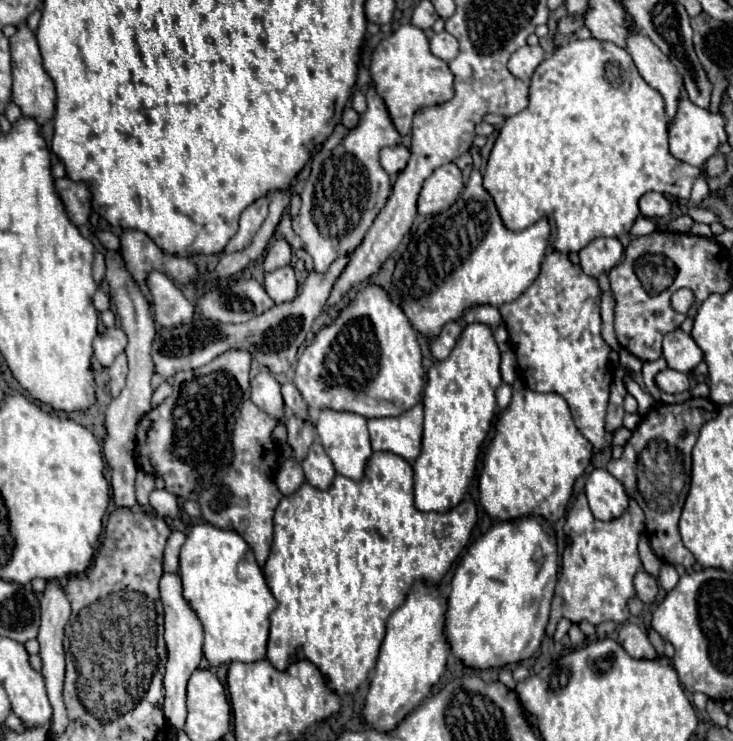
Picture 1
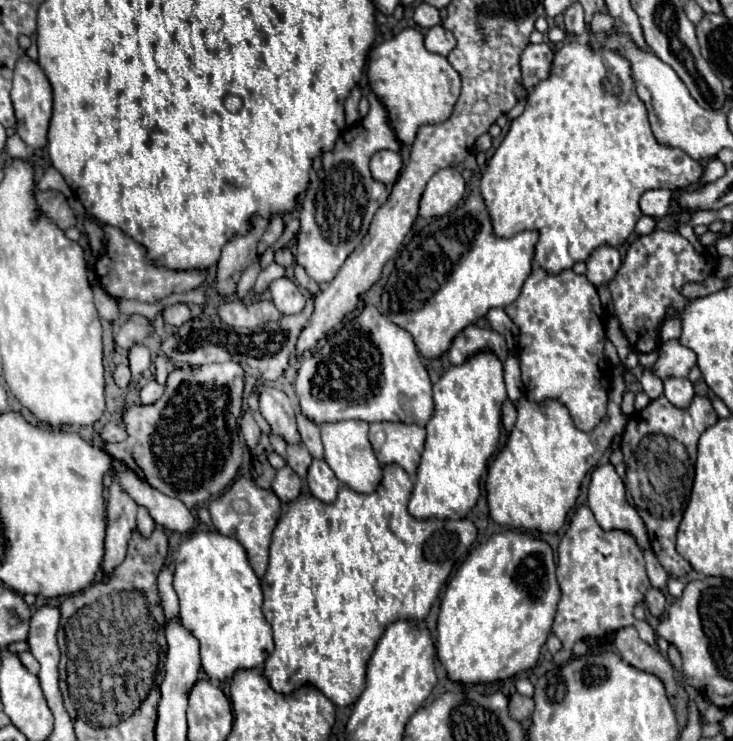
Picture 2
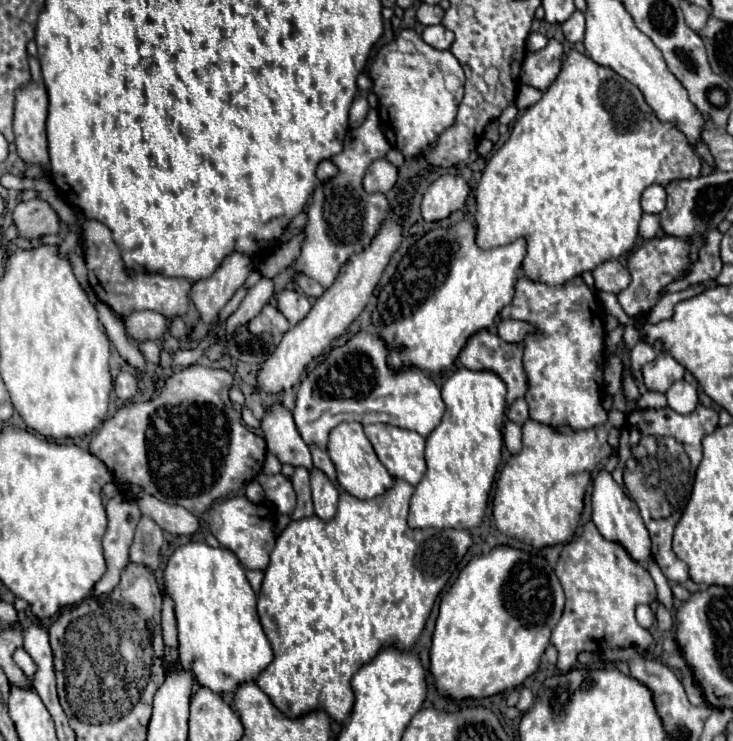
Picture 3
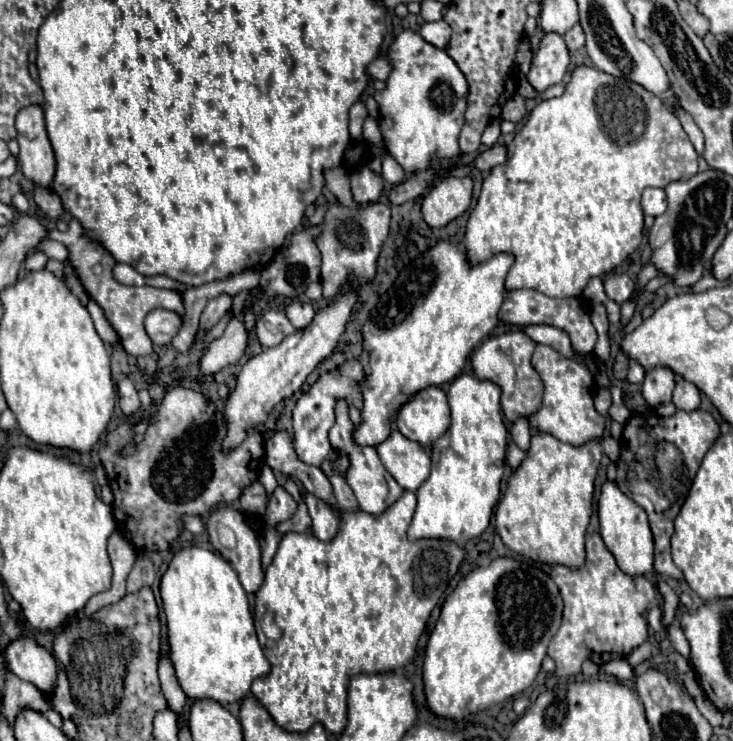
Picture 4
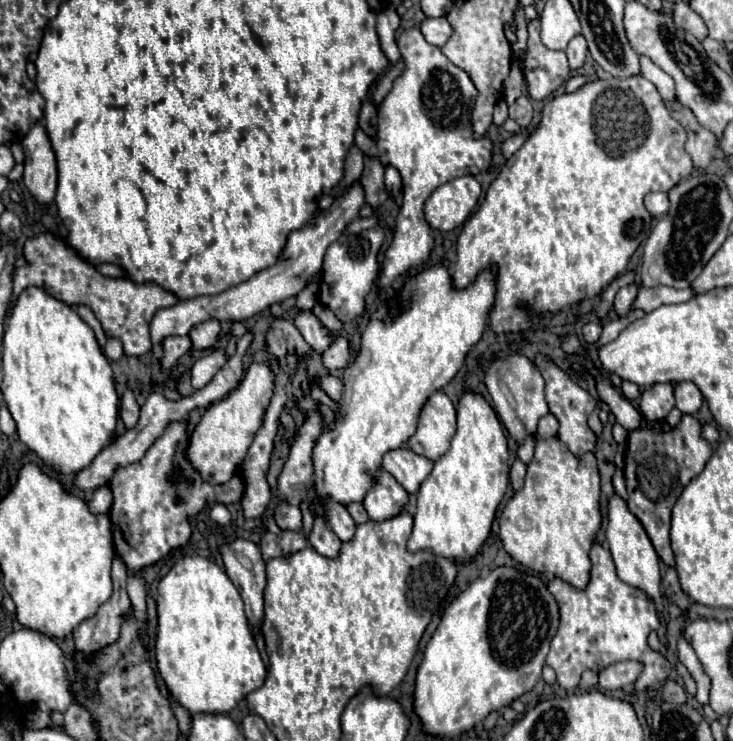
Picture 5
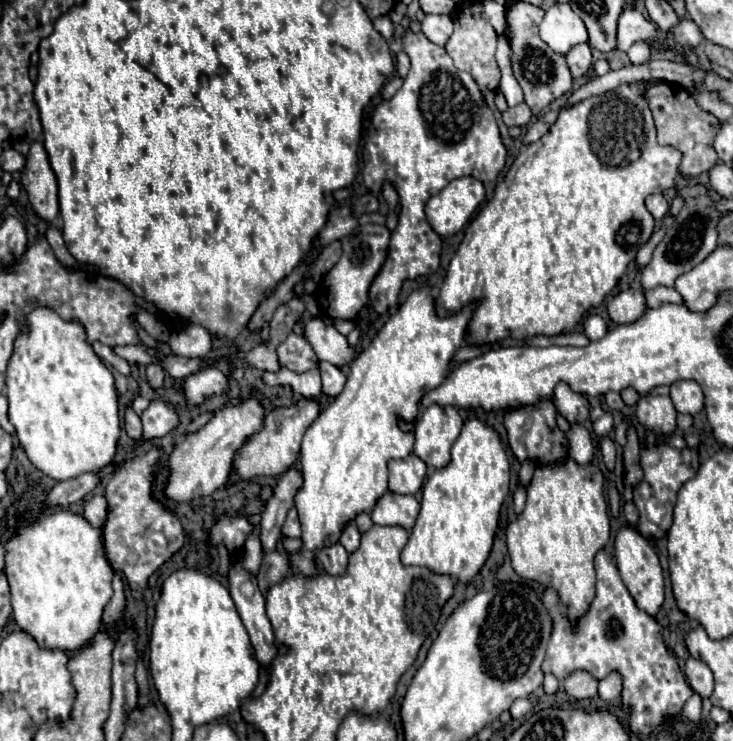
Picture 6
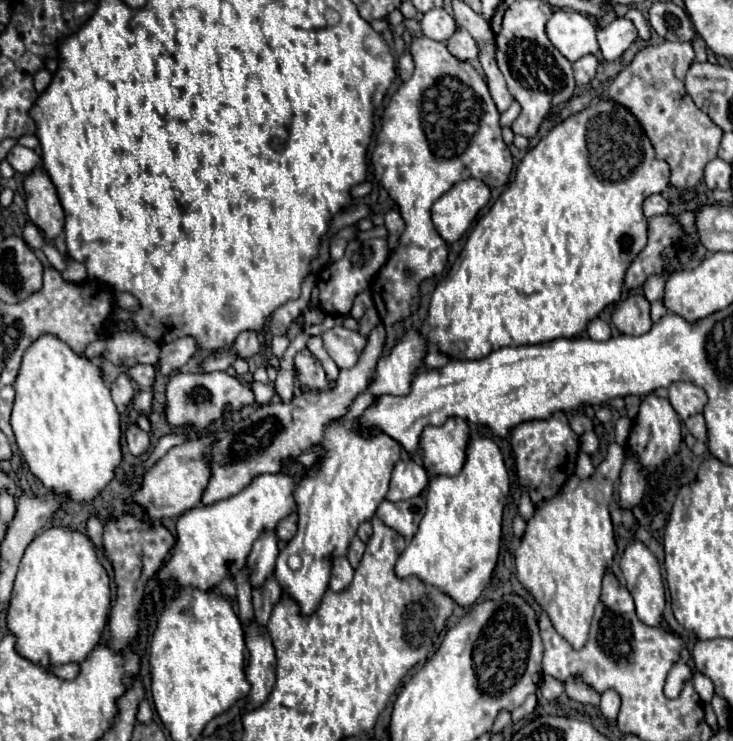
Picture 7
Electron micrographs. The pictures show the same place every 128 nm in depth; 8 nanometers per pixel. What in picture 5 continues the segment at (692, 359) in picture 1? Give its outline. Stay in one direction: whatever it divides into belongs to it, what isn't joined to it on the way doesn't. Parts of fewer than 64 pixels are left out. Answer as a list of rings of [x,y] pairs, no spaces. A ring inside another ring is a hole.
[[[654,384],[646,388],[640,396],[640,412],[646,420],[662,422],[674,408],[672,384]]]

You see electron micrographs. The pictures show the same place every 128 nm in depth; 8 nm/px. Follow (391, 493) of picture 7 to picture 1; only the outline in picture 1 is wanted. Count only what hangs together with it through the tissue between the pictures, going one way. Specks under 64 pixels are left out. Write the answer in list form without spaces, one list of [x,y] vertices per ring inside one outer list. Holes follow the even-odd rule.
[[[422,404],[396,418],[368,420],[374,452],[392,452],[412,462],[422,446]]]

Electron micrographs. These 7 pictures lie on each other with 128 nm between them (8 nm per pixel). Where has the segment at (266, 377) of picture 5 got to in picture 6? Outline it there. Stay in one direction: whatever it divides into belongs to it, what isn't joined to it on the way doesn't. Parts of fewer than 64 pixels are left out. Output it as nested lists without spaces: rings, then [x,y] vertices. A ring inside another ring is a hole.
[[[252,392],[252,396],[242,400],[240,406],[222,408],[204,428],[200,428],[196,434],[188,434],[184,442],[180,442],[168,456],[168,482],[164,488],[164,496],[174,502],[192,502],[222,488],[228,480],[236,448],[240,448],[240,444],[244,444],[244,440],[252,436],[256,428],[260,428],[262,418],[264,406],[260,404],[258,392]]]

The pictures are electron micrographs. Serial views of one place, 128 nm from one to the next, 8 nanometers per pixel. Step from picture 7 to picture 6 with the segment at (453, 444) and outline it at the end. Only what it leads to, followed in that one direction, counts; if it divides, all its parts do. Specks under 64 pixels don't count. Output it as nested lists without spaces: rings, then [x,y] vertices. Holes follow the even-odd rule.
[[[428,406],[414,430],[416,456],[430,468],[444,468],[444,464],[450,464],[450,448],[456,442],[456,436],[460,436],[462,426],[464,420],[456,408]]]

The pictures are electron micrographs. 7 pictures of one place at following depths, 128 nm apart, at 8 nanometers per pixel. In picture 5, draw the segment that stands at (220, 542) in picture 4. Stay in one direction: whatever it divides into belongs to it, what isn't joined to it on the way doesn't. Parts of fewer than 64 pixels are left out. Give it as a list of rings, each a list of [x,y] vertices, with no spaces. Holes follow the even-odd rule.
[[[232,540],[222,546],[224,568],[228,578],[240,590],[244,600],[244,612],[248,624],[262,630],[264,622],[264,588],[266,588],[266,564],[260,548],[248,540]]]

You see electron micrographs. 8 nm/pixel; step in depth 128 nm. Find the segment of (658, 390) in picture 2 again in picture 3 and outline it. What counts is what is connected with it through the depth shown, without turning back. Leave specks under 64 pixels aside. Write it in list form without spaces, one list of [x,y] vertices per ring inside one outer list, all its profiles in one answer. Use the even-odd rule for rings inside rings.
[[[646,392],[644,396],[640,396],[640,400],[636,404],[638,404],[638,408],[654,408],[654,410],[668,406],[666,396],[658,394],[658,392]]]

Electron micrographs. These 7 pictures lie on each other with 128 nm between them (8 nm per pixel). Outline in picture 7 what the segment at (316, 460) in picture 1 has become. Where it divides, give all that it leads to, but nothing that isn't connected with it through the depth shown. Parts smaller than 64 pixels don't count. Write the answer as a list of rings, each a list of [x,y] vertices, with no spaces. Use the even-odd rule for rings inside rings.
[[[334,558],[332,578],[330,578],[330,590],[340,592],[340,590],[348,588],[352,584],[352,578],[354,578],[354,570],[348,564],[348,560],[346,558]]]

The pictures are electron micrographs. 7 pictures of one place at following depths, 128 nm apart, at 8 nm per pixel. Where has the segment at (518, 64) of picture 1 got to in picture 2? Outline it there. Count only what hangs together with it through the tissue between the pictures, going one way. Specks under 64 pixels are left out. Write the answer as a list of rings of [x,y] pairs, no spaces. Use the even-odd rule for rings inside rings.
[[[546,42],[526,46],[526,50],[520,56],[520,68],[522,68],[522,82],[528,92],[538,82],[548,78],[552,60],[554,60],[554,52]]]

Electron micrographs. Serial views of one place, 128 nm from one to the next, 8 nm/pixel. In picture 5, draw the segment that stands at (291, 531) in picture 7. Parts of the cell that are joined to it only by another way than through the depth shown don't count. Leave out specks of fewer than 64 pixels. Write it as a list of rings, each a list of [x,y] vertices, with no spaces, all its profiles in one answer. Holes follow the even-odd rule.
[[[280,504],[274,512],[276,524],[282,530],[292,530],[292,532],[300,532],[302,530],[302,512],[298,506],[290,506],[290,504]]]

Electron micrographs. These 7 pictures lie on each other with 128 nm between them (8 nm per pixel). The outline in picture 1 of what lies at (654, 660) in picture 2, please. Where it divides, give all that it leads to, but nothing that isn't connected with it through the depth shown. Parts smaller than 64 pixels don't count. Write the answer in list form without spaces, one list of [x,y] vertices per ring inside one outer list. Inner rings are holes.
[[[624,624],[620,630],[618,630],[618,642],[620,646],[632,656],[632,658],[646,658],[646,660],[656,660],[658,654],[654,650],[654,646],[650,644],[648,640],[648,634],[636,626],[636,624]]]

